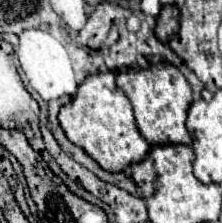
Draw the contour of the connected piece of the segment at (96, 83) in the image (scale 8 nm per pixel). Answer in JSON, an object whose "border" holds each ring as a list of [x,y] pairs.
{"border":[[[114,72],[90,74],[78,86],[72,102],[60,108],[58,120],[68,140],[80,146],[108,172],[122,172],[126,166],[142,162],[150,150],[150,144],[142,138],[134,122],[130,100],[114,82]]]}

